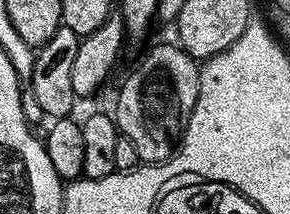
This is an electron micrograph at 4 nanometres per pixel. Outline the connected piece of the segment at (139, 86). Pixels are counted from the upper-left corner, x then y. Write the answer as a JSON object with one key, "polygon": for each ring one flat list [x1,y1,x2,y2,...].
{"polygon":[[156,44,140,60,140,65,129,74,116,96,114,119,120,135,134,142,138,158,145,165,162,164,172,157,188,125,190,114,198,102,200,93,200,64,193,60,183,48,172,44]]}

